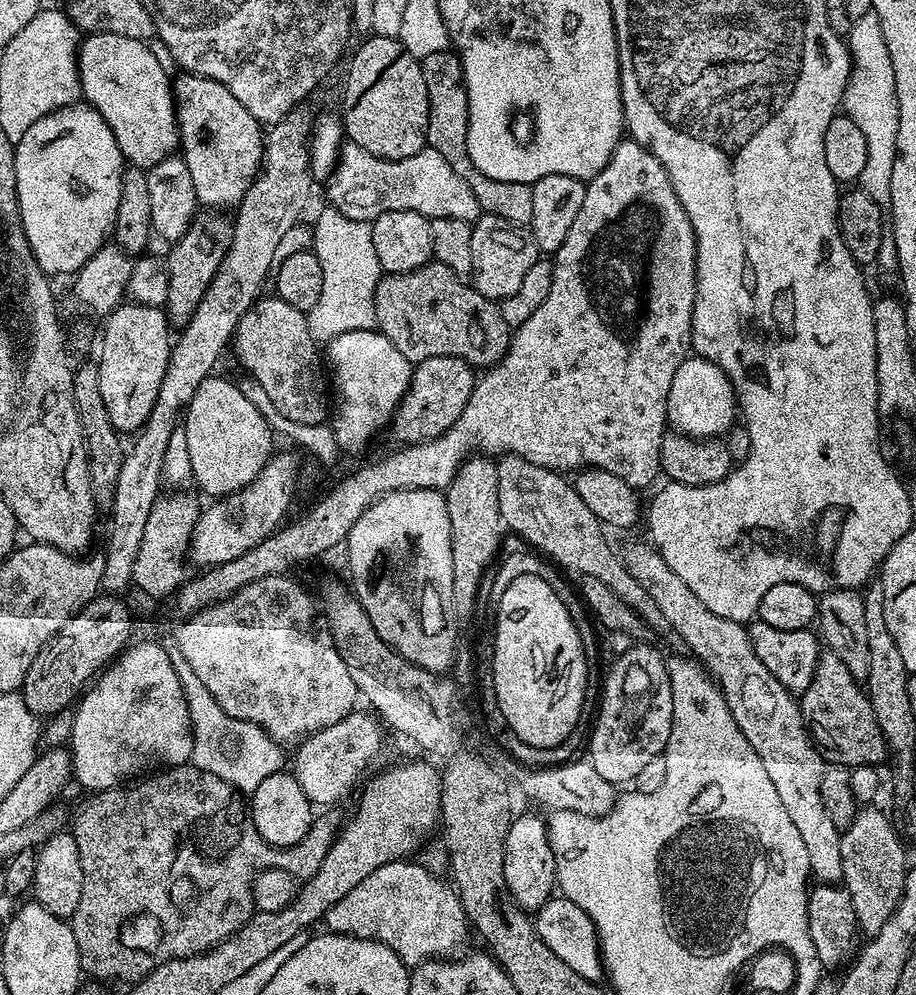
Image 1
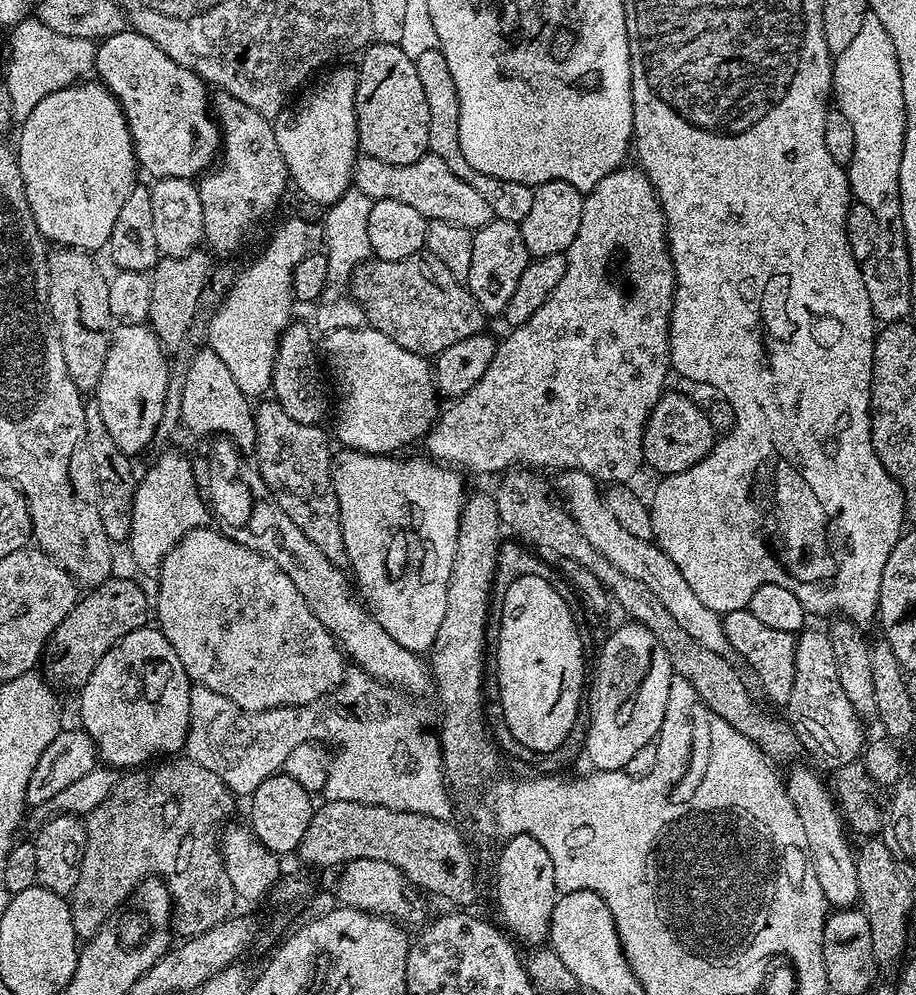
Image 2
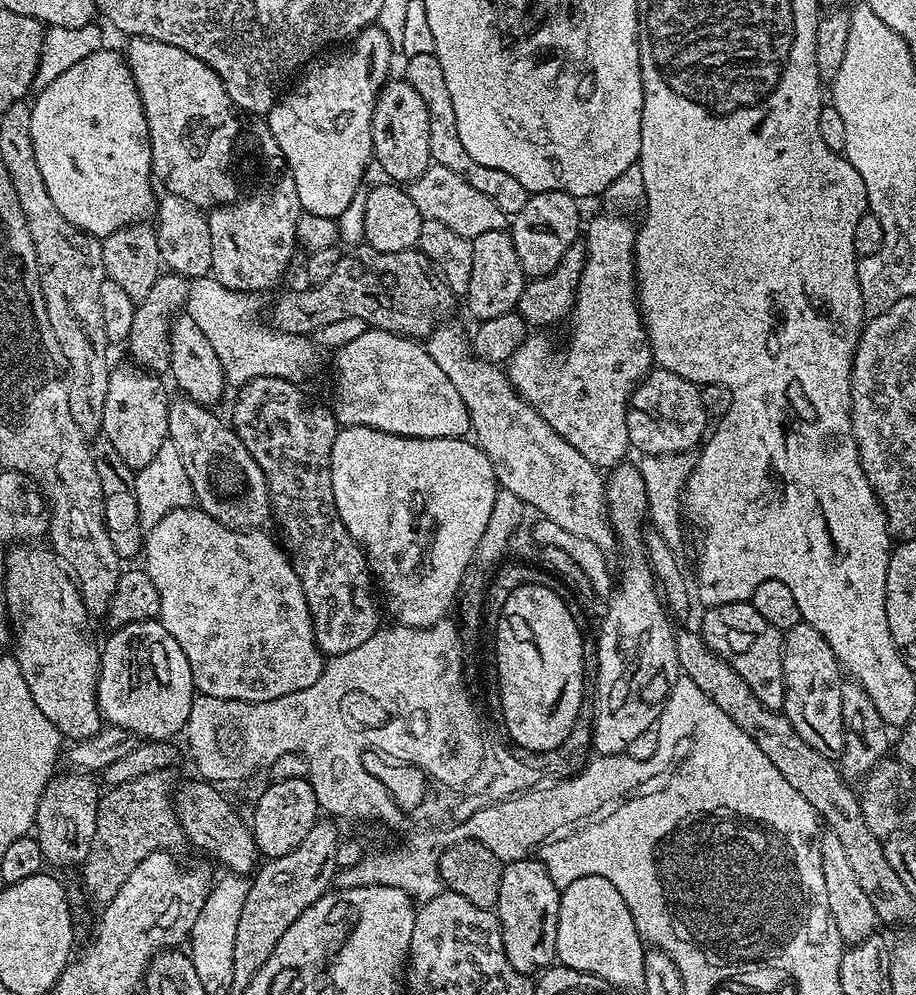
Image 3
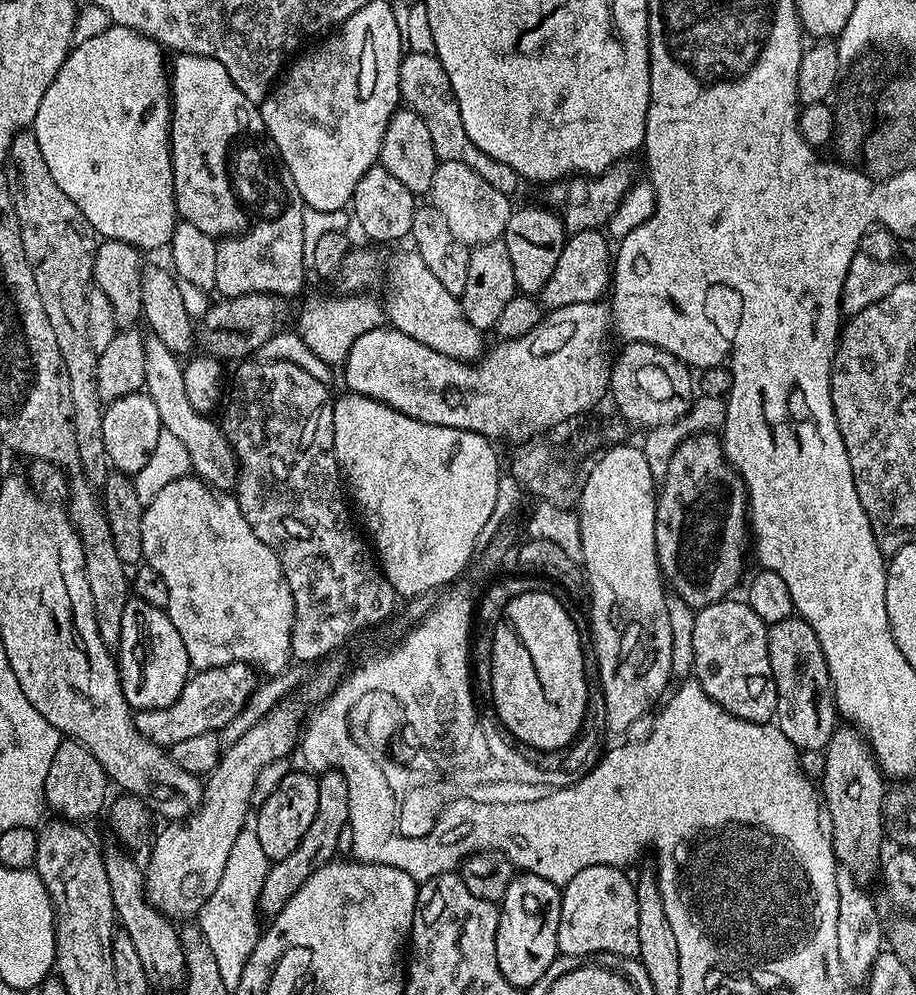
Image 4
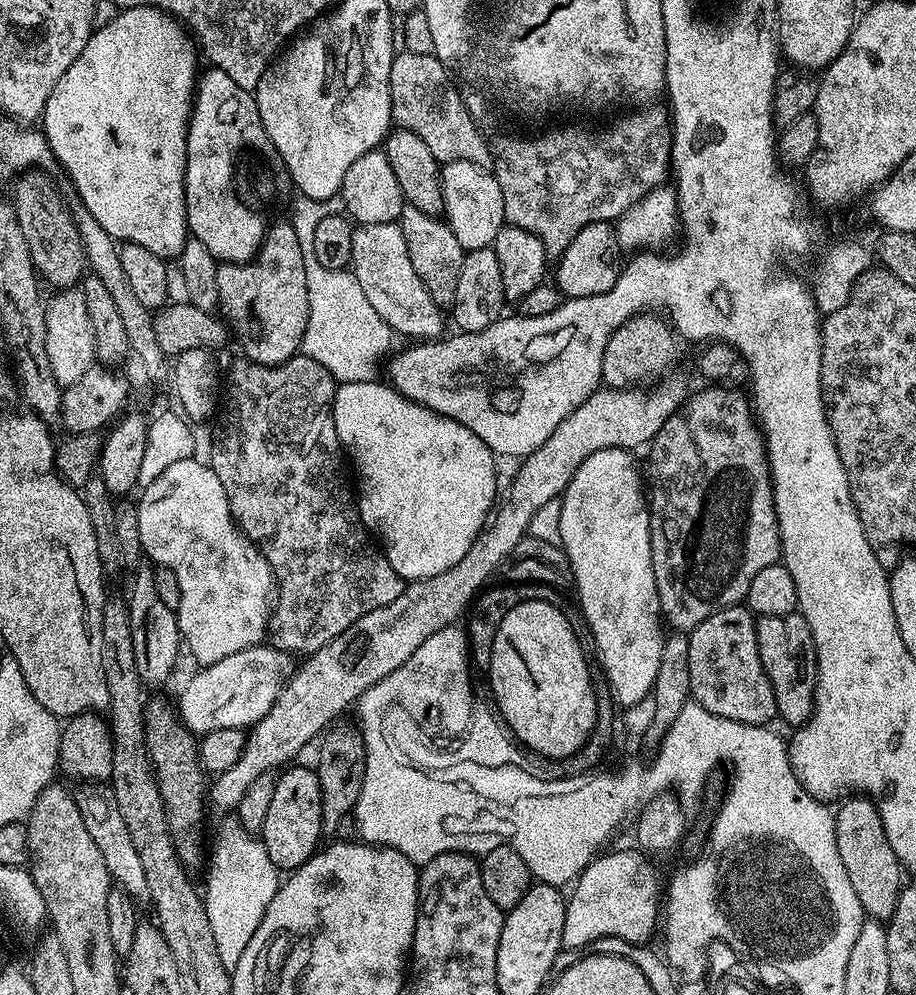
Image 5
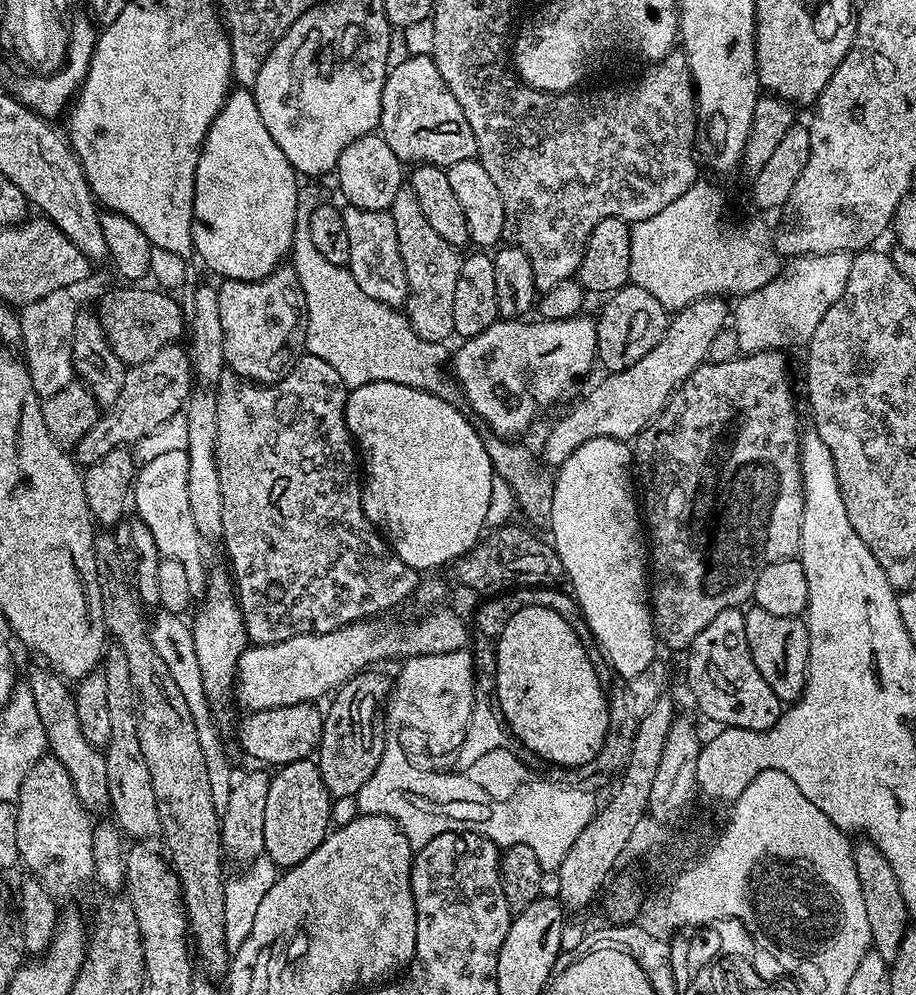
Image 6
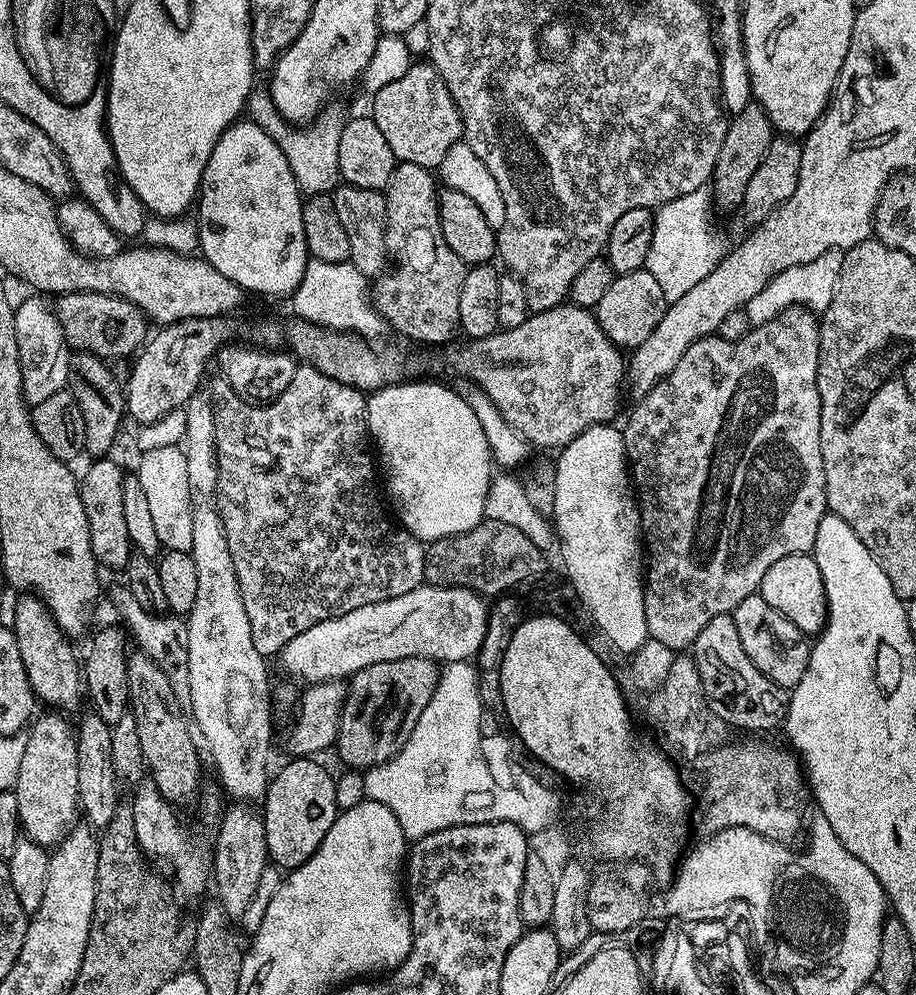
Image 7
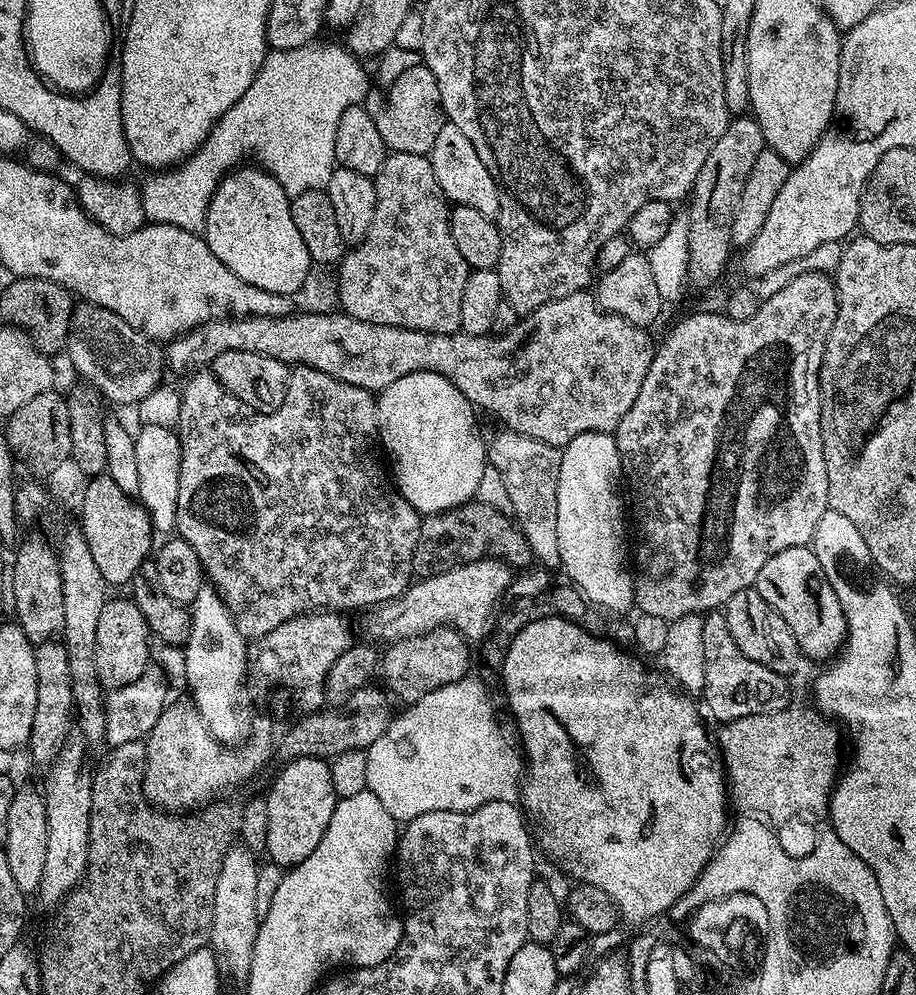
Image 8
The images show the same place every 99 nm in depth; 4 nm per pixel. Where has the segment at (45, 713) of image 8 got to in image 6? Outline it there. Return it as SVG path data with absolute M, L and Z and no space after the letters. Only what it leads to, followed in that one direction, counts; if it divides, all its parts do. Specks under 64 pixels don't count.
M46 754L42 757L35 766L30 770L30 774L26 774L26 778L20 787L20 794L15 801L16 813L18 814L18 850L20 851L20 864L23 867L28 867L33 877L39 880L40 885L53 896L58 902L68 900L80 887L83 886L87 880L91 881L94 877L94 838L92 837L92 830L94 827L93 817L82 806L82 802L78 802L78 794L74 790L74 782L70 782L70 774L66 772L66 766L58 760L58 758L51 754Z

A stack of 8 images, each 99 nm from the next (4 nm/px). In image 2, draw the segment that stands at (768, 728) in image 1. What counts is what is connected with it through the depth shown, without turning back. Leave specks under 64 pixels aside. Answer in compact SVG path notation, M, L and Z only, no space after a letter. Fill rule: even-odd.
M571 470L561 471L557 476L560 477L556 480L556 488L568 499L566 501L568 512L574 518L578 530L582 530L586 542L590 542L590 546L594 546L594 550L598 550L602 558L614 562L614 566L618 566L622 574L630 574L630 578L638 578L638 582L642 582L651 592L658 594L662 606L666 606L666 611L670 613L670 618L674 618L690 634L690 637L694 638L694 641L716 654L731 657L733 651L724 629L721 613L710 610L710 606L706 606L698 599L698 594L690 590L686 578L682 578L682 570L674 566L671 558L656 543L652 540L634 538L630 530L622 530L614 514L610 514L610 506L604 500L601 485L597 480L585 472ZM796 768L786 776L786 787L798 818L802 818L802 831L806 833L806 847L812 858L818 886L822 886L824 898L833 909L851 908L860 899L858 870L853 845L848 845L843 816L829 787L819 780L808 768Z

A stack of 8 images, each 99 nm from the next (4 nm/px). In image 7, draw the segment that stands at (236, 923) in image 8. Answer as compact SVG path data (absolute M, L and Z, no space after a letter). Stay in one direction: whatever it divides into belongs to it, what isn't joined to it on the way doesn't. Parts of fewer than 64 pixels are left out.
M236 802L233 808L225 807L220 817L220 826L214 837L211 875L216 876L216 896L219 905L231 918L238 918L250 906L258 888L262 870L269 867L268 847L264 833L264 817L259 811L251 812L249 805Z

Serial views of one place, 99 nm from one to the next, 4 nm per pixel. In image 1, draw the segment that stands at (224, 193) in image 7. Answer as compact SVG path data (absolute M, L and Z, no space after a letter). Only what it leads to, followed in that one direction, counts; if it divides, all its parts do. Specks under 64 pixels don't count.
M94 32L81 39L77 62L83 99L94 110L98 110L106 126L110 126L125 161L133 168L145 170L173 155L180 147L180 127L176 125L176 99L172 97L172 80L167 70L160 65L159 58L148 47L145 41L122 38L122 34Z

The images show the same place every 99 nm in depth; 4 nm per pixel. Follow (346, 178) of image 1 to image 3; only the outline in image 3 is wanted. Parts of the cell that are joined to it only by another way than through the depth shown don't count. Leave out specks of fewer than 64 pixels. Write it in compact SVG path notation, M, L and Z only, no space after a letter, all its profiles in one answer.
M429 164L420 177L407 185L406 191L410 198L414 198L414 206L418 206L425 220L443 222L445 226L450 226L450 230L454 230L454 234L462 234L468 240L472 241L478 234L505 227L506 217L492 199L474 190L466 178L454 174L454 170L446 170L446 166L441 164Z

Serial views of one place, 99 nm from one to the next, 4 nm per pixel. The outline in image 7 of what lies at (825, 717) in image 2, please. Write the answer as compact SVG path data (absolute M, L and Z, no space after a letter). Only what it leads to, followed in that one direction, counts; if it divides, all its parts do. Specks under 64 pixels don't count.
M760 595L747 596L738 602L738 606L731 612L734 618L734 626L738 630L738 638L742 642L742 650L750 657L750 662L770 678L779 688L791 690L802 682L802 674L806 674L806 666L810 662L809 637L786 614L778 614L770 602Z

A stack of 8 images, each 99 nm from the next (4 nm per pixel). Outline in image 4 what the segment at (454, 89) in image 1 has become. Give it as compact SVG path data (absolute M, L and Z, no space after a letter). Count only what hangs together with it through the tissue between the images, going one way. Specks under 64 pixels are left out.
M409 51L400 62L400 99L430 129L430 142L436 151L437 161L453 160L462 162L462 166L470 166L474 174L482 174L494 190L502 190L502 194L511 197L522 177L506 162L498 162L490 158L490 154L482 154L474 142L470 142L470 134L466 134L466 126L462 126L462 110L458 110L458 98L450 86L450 78L442 66L442 62L433 53L414 53Z

